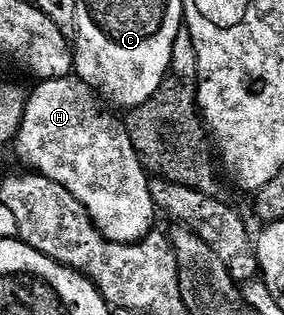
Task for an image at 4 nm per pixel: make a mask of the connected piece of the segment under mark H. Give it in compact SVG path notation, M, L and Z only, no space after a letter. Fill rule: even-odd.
M77 76L57 77L54 81L44 81L33 87L34 93L32 89L26 98L26 110L16 138L18 157L26 164L25 168L60 183L60 187L69 191L86 208L94 226L110 241L132 245L148 236L155 228L156 216L152 195L149 194L151 178L136 155L136 147L132 147L125 124L106 113L107 106L98 94Z

